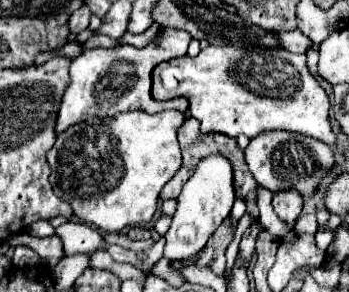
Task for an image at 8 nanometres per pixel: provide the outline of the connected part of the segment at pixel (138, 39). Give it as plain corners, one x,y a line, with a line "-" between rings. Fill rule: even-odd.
154,22
149,29
141,34
131,34
129,32
124,33
124,35
121,37
121,41
118,44
129,44
138,48
145,47
160,29
160,24

